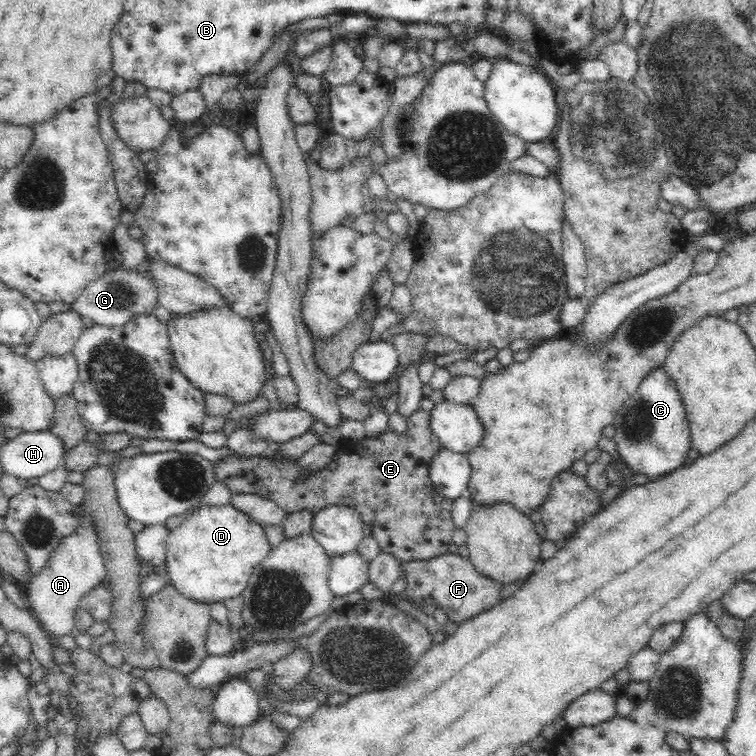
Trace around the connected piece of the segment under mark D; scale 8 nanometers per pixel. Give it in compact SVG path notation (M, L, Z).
M230 503L194 508L175 529L169 530L165 571L168 582L182 596L203 603L223 602L246 588L254 567L272 550L263 526Z

